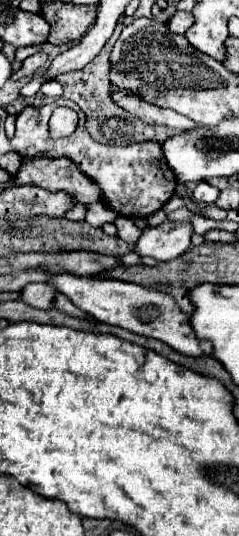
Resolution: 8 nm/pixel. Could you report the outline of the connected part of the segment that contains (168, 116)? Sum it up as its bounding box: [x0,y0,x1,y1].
[112,91,196,131]

